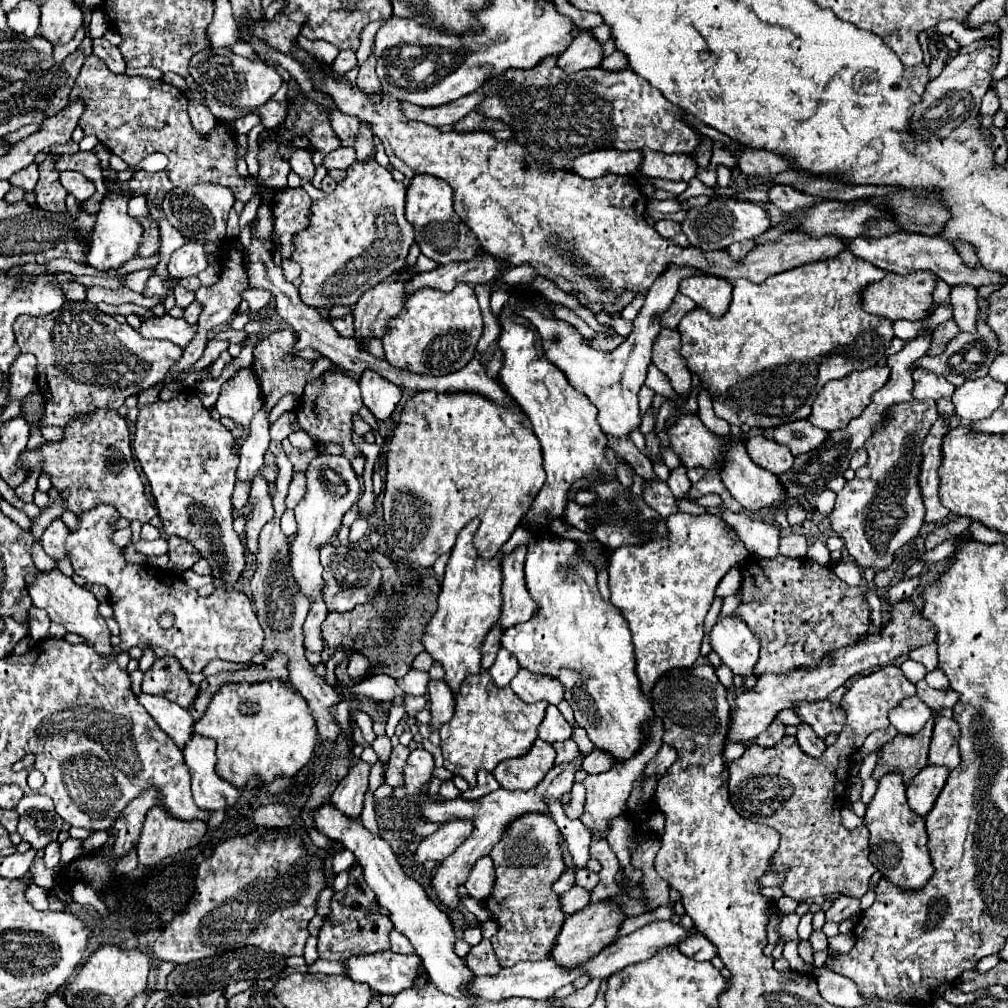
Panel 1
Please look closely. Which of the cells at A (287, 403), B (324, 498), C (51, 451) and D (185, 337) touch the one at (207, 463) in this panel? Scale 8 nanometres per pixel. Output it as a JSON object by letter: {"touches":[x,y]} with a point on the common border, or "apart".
{"A":"apart","B":"apart","C":{"touches":[131,448]},"D":"apart"}

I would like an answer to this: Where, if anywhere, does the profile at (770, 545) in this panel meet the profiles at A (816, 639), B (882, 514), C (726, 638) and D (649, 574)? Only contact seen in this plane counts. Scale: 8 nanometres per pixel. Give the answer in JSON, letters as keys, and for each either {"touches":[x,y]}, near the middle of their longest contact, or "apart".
{"A":{"touches":[763,557]},"B":"apart","C":"apart","D":{"touches":[736,535]}}

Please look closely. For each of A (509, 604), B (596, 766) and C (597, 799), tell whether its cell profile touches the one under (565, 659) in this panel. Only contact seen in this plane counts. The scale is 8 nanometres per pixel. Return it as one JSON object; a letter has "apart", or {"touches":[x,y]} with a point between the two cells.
{"A":{"touches":[528,593]},"B":{"touches":[606,753]},"C":{"touches":[642,746]}}

